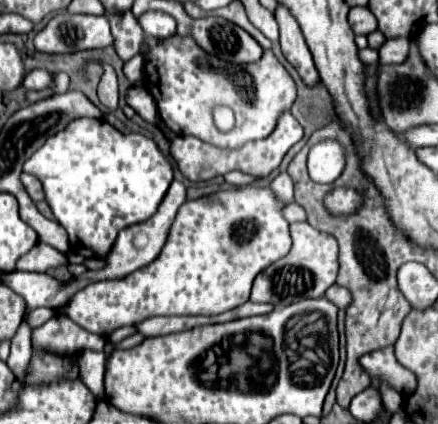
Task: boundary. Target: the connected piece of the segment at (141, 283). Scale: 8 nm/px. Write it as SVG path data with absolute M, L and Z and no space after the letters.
M239 188L239 190L219 190L211 196L187 200L169 228L167 242L161 254L125 278L101 280L79 290L73 300L69 300L63 312L73 318L81 328L101 336L110 334L119 326L135 324L153 316L217 315L247 302L253 278L285 256L291 248L289 224L281 216L283 204L273 196L271 188Z

